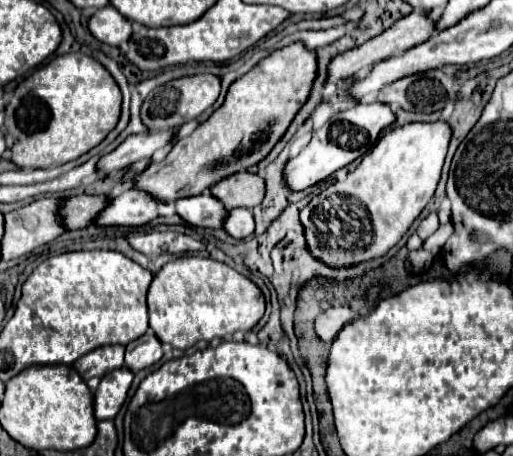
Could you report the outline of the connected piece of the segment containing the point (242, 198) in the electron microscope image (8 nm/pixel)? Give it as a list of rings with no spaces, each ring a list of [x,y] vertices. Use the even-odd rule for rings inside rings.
[[[239,172],[239,174],[227,176],[223,182],[217,182],[217,186],[213,186],[211,192],[227,206],[227,210],[253,209],[263,202],[265,180],[259,174]]]

